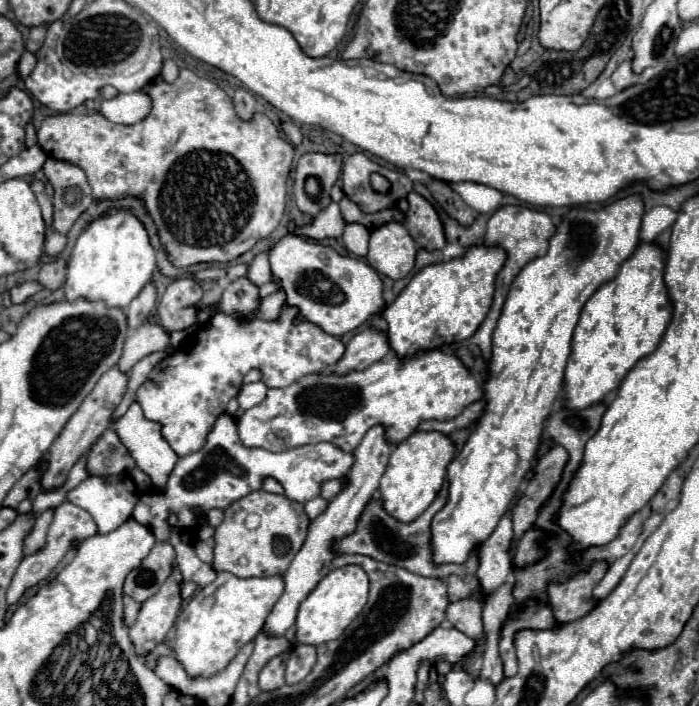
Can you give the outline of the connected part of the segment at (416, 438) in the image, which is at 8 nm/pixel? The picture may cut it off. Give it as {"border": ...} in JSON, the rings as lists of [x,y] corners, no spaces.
{"border":[[[417,430],[407,440],[399,442],[389,456],[389,466],[387,466],[387,470],[381,478],[381,486],[379,486],[381,498],[383,498],[383,508],[391,516],[399,518],[399,522],[413,522],[435,500],[437,492],[441,490],[441,486],[445,482],[447,466],[453,460],[453,456],[455,456],[453,440],[437,430],[431,430],[431,432]]]}

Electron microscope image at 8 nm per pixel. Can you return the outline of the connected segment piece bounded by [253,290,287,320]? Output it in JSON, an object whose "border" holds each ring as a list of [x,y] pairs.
{"border":[[[277,290],[277,292],[273,292],[273,294],[269,294],[269,296],[265,296],[261,300],[261,306],[253,316],[259,316],[259,318],[265,318],[265,320],[273,320],[273,318],[279,316],[279,310],[285,304],[285,300],[287,300],[285,290]]]}

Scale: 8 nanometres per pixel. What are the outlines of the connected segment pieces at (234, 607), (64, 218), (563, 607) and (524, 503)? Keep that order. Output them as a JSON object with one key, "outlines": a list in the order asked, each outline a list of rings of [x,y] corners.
{"outlines":[[[[219,572],[217,578],[201,588],[185,602],[177,616],[173,654],[191,678],[209,678],[219,674],[235,654],[251,642],[265,626],[265,620],[283,594],[283,580],[269,578],[235,578],[233,574]]],[[[47,158],[43,172],[51,186],[55,188],[53,196],[53,224],[51,228],[59,234],[67,234],[73,222],[89,208],[93,194],[83,170],[71,162]]],[[[597,560],[589,566],[589,570],[577,570],[569,580],[547,586],[547,600],[553,610],[553,616],[559,624],[573,622],[595,606],[593,590],[607,574],[609,564],[605,560]]],[[[555,445],[549,450],[537,464],[535,464],[535,476],[531,482],[527,482],[523,496],[513,508],[513,540],[511,550],[515,550],[515,542],[533,526],[533,522],[539,516],[539,510],[545,506],[545,502],[555,492],[563,468],[569,462],[567,451],[560,445]]]]}

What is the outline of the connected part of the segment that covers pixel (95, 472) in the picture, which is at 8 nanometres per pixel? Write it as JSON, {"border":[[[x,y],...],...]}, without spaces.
{"border":[[[109,428],[87,452],[87,474],[89,476],[111,476],[121,472],[131,472],[135,460],[127,454],[125,446],[119,442],[117,434]]]}

